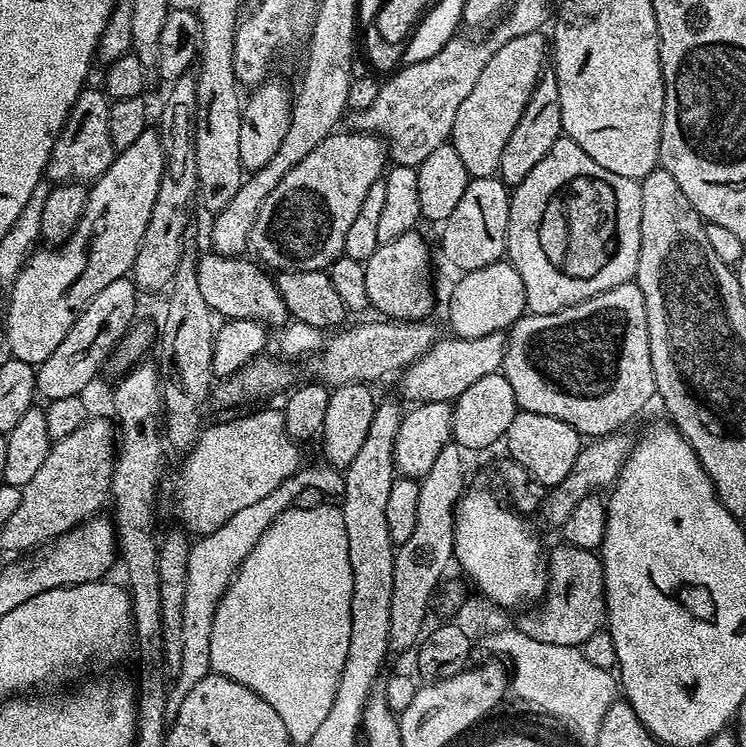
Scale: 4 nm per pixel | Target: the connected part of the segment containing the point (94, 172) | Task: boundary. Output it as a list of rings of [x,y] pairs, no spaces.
[[[85,87],[75,99],[74,106],[68,111],[67,120],[51,150],[48,165],[52,168],[58,166],[59,183],[91,183],[109,168],[115,156],[116,151],[108,129],[111,103],[103,89],[96,90],[92,87]]]

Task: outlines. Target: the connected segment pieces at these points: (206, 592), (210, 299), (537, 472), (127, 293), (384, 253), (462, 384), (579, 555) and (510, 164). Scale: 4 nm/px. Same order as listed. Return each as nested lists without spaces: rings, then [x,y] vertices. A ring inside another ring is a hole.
[[[329,464],[323,465],[323,467],[322,469],[316,466],[302,466],[290,478],[286,478],[272,494],[266,494],[266,497],[261,501],[238,510],[238,513],[232,514],[218,530],[201,536],[191,543],[182,607],[183,659],[181,671],[176,679],[171,681],[168,688],[165,713],[163,714],[163,724],[166,728],[173,725],[175,719],[178,718],[179,707],[182,706],[183,699],[190,694],[195,683],[200,682],[202,678],[211,673],[210,637],[213,616],[216,613],[218,602],[232,583],[242,562],[246,560],[247,554],[254,550],[258,539],[262,538],[262,534],[273,524],[274,518],[280,516],[286,509],[293,507],[299,494],[308,488],[318,490],[326,498],[343,497],[345,492],[343,471],[333,468]]]
[[[201,255],[197,262],[198,285],[206,298],[206,305],[217,317],[224,320],[253,320],[265,326],[289,323],[288,307],[275,279],[255,259],[207,255]]]
[[[517,411],[506,437],[507,455],[545,486],[560,484],[574,466],[582,447],[582,437],[562,418],[550,418],[550,414],[534,414]]]
[[[125,278],[110,282],[110,286],[105,286],[98,294],[94,294],[94,298],[80,311],[80,317],[74,322],[74,326],[70,326],[70,334],[66,334],[66,338],[62,338],[58,350],[54,350],[54,354],[50,354],[50,358],[46,358],[46,362],[42,362],[36,368],[36,390],[41,397],[45,396],[45,401],[51,402],[58,398],[70,398],[87,393],[87,388],[91,386],[92,379],[105,367],[106,361],[110,353],[116,347],[116,344],[123,339],[124,335],[133,327],[136,319],[136,295],[138,289],[131,279]]]
[[[413,230],[402,234],[402,238],[394,238],[394,242],[380,244],[370,254],[370,258],[363,261],[366,270],[366,294],[368,303],[377,308],[381,317],[401,322],[424,322],[432,312],[432,272],[428,269],[428,244],[419,236],[419,231]]]
[[[504,332],[485,334],[482,338],[462,338],[453,335],[451,339],[437,339],[432,349],[422,354],[422,358],[418,358],[399,373],[400,392],[406,399],[412,400],[408,402],[455,402],[462,390],[467,390],[468,387],[474,386],[474,382],[486,378],[486,374],[494,374],[503,369],[508,345],[508,338]]]
[[[565,543],[559,547],[553,552],[551,549],[546,556],[548,589],[544,591],[544,599],[523,613],[525,616],[518,624],[518,631],[538,642],[580,648],[590,634],[601,631],[606,624],[608,607],[604,597],[604,563],[596,552]]]
[[[545,70],[540,73],[540,80],[534,86],[530,102],[526,102],[526,110],[522,110],[522,118],[518,118],[518,126],[510,133],[506,147],[502,149],[499,179],[509,186],[515,186],[550,154],[550,146],[558,142],[564,131],[562,126],[562,102],[558,98],[558,78],[555,71]]]

